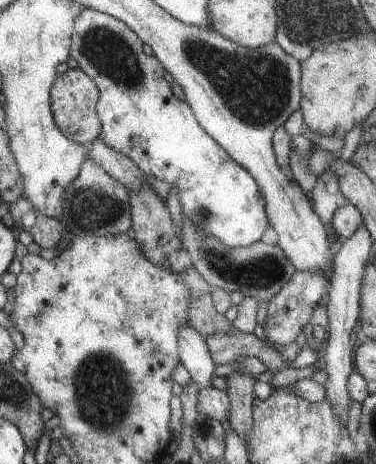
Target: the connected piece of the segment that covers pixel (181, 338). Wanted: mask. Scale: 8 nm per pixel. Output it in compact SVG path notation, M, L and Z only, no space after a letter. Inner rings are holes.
M186 325L178 331L178 357L200 388L213 387L214 361L210 356L207 341L192 325Z

